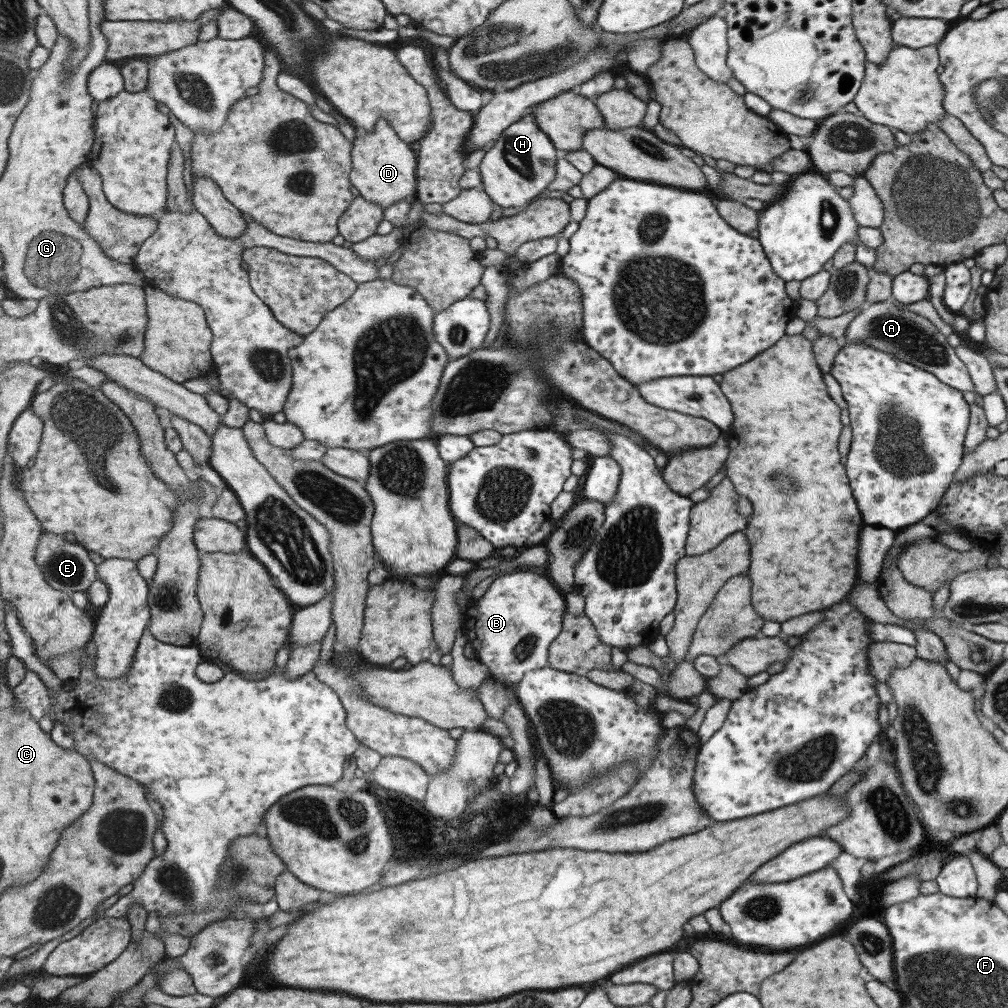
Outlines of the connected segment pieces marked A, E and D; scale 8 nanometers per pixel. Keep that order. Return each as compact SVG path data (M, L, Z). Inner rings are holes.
M890 299L862 306L859 314L847 325L840 344L863 343L866 347L888 352L903 362L934 374L937 380L951 388L961 392L973 391L967 369L962 367L954 348L945 338L946 336L937 332L928 318L900 308L900 303Z
M42 532L33 558L45 582L59 592L85 593L86 588L89 588L89 585L96 579L96 565L89 559L88 551L80 544L65 541L61 534Z
M379 119L372 131L357 131L350 147L350 163L348 179L351 186L357 189L361 198L375 203L381 210L401 199L413 199L416 156L409 143L401 140L386 120Z

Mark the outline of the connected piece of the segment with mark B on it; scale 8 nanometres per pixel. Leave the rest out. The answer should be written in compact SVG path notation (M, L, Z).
M520 570L500 575L489 584L481 599L468 604L462 617L463 633L472 646L476 660L487 667L490 678L495 682L513 688L524 672L547 666L549 643L559 634L566 610L565 602L559 594L560 591L553 587L551 580L529 570Z

